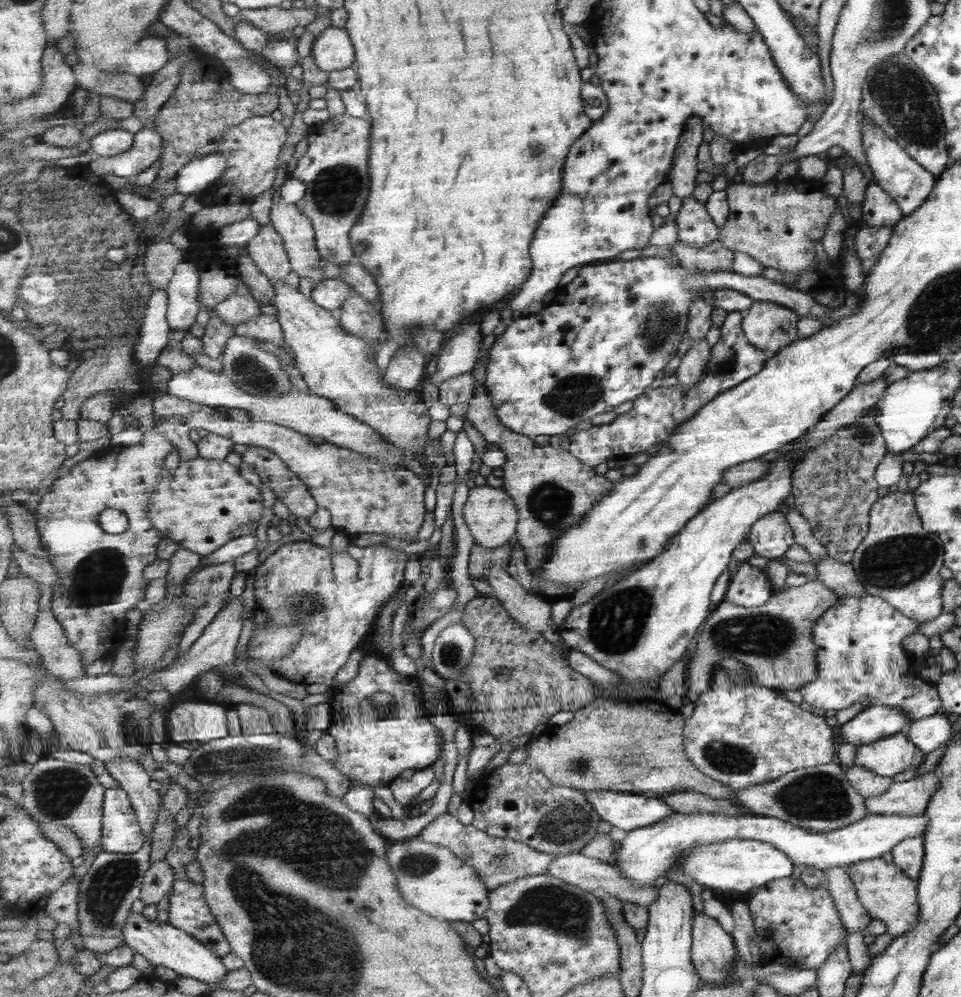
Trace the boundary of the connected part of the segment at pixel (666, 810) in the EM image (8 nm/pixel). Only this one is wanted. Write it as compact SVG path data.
M579 790L583 793L589 802L593 803L595 810L600 814L602 820L606 820L621 828L627 833L640 829L644 826L655 825L656 822L663 821L671 813L675 813L671 806L660 797L649 797L648 795L639 795L631 793L620 793L612 790Z

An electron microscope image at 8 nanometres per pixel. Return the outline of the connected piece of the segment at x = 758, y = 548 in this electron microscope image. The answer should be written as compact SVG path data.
M781 511L772 512L753 525L749 543L757 557L779 560L794 544L792 530Z

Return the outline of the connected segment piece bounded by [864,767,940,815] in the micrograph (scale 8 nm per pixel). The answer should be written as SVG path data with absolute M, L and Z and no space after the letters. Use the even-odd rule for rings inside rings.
M936 767L932 771L923 773L919 777L915 775L907 781L892 781L885 792L880 795L864 797L867 814L924 814L928 806L929 798L940 788L940 773Z

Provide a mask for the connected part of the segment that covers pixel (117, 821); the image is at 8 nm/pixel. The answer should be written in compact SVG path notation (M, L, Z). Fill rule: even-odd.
M120 786L106 790L102 835L101 847L113 854L133 854L146 844L147 838L128 791Z

